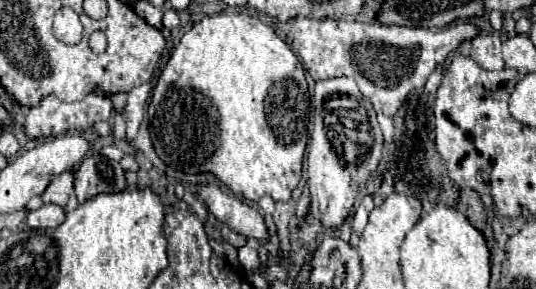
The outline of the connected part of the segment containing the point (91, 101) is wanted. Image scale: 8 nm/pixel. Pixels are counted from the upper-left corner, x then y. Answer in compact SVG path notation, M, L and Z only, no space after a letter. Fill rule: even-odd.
M90 91L82 101L76 101L76 103L64 103L60 101L56 95L48 95L48 97L42 97L38 107L30 107L28 115L26 115L26 123L24 123L24 131L28 137L36 139L36 137L56 137L60 133L66 133L70 129L88 129L92 127L94 121L108 121L110 115L112 115L112 101L110 101L110 95L100 95L96 91Z

